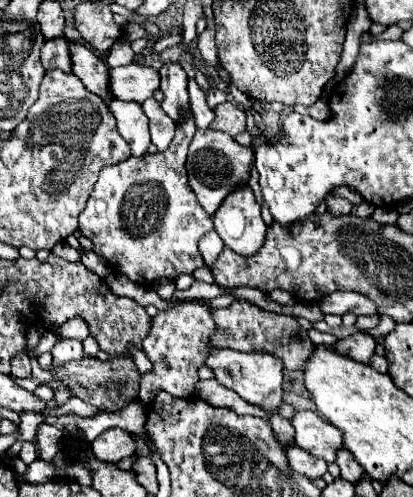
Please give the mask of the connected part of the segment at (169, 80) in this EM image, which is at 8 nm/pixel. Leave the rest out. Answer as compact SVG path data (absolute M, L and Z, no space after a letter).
M165 64L159 70L159 76L161 76L161 92L165 94L161 108L175 122L175 126L179 126L185 120L185 112L189 110L187 74L179 64Z

